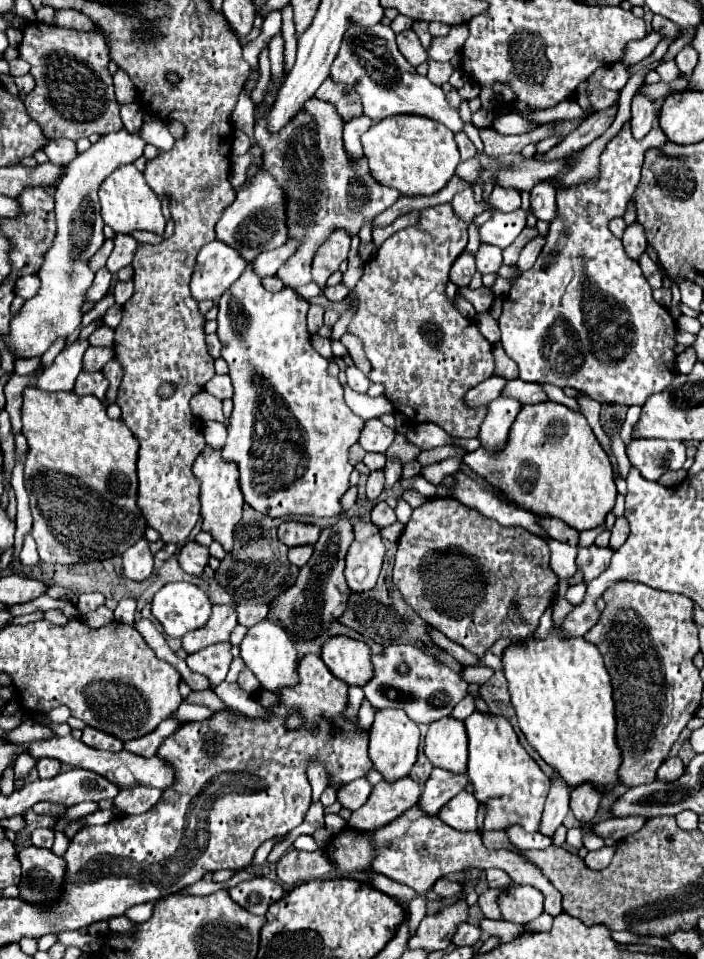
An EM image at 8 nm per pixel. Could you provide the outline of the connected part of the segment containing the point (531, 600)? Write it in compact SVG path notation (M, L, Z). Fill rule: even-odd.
M433 497L413 509L397 541L393 583L431 627L481 657L501 637L531 637L553 597L557 575L549 567L545 539L523 527L503 527L453 497ZM503 563L509 563L509 573L501 571ZM515 599L521 599L525 625L515 625L507 615Z

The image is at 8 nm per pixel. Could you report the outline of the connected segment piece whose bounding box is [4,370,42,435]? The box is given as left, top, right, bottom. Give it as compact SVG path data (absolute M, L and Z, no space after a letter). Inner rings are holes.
M42 370L37 371L35 376L19 376L13 375L4 387L4 395L6 399L5 409L9 413L13 435L19 435L22 429L21 405L23 403L22 393L26 386L36 384Z

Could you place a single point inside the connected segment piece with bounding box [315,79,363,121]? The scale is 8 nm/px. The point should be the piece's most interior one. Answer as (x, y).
(344, 98)

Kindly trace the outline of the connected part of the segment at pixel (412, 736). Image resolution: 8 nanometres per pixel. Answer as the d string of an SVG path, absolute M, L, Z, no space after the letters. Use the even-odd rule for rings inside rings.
M379 709L375 713L375 721L371 725L371 737L369 737L369 757L373 761L373 767L383 773L387 781L397 781L399 777L409 775L415 759L417 759L417 747L419 747L419 727L415 721L407 717L401 709Z

